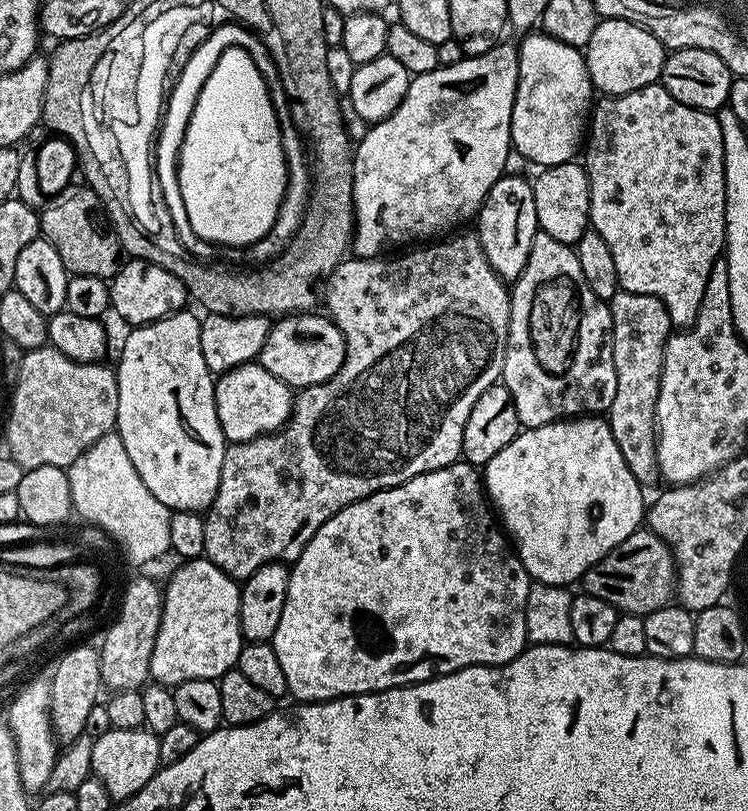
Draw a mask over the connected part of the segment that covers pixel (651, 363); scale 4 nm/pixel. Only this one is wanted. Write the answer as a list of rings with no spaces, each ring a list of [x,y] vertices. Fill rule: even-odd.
[[[623,290],[616,293],[610,302],[612,309],[612,357],[616,371],[616,393],[614,402],[609,406],[606,419],[614,434],[614,442],[618,442],[618,450],[622,450],[622,458],[626,458],[626,466],[630,466],[630,474],[634,474],[641,486],[649,486],[658,480],[656,467],[656,403],[660,389],[660,371],[664,361],[664,347],[674,329],[672,319],[668,316],[666,306],[658,298],[650,294],[634,294]]]

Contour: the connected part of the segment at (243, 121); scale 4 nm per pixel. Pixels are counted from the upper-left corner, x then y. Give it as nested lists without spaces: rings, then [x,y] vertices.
[[[225,48],[214,70],[210,70],[190,114],[176,170],[186,218],[190,218],[194,234],[209,244],[229,244],[232,248],[243,250],[262,239],[274,226],[287,189],[288,168],[283,154],[283,134],[272,105],[272,92],[245,48]]]

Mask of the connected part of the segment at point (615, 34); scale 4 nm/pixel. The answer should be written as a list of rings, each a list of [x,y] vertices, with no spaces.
[[[604,18],[597,23],[594,34],[590,34],[590,42],[582,53],[593,89],[604,96],[621,96],[659,81],[666,49],[664,43],[641,24]]]

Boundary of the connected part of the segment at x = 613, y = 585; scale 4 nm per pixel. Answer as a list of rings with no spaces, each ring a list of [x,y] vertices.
[[[638,530],[584,573],[583,584],[585,593],[610,602],[617,613],[645,617],[673,599],[677,587],[677,557],[662,537],[649,530]]]

